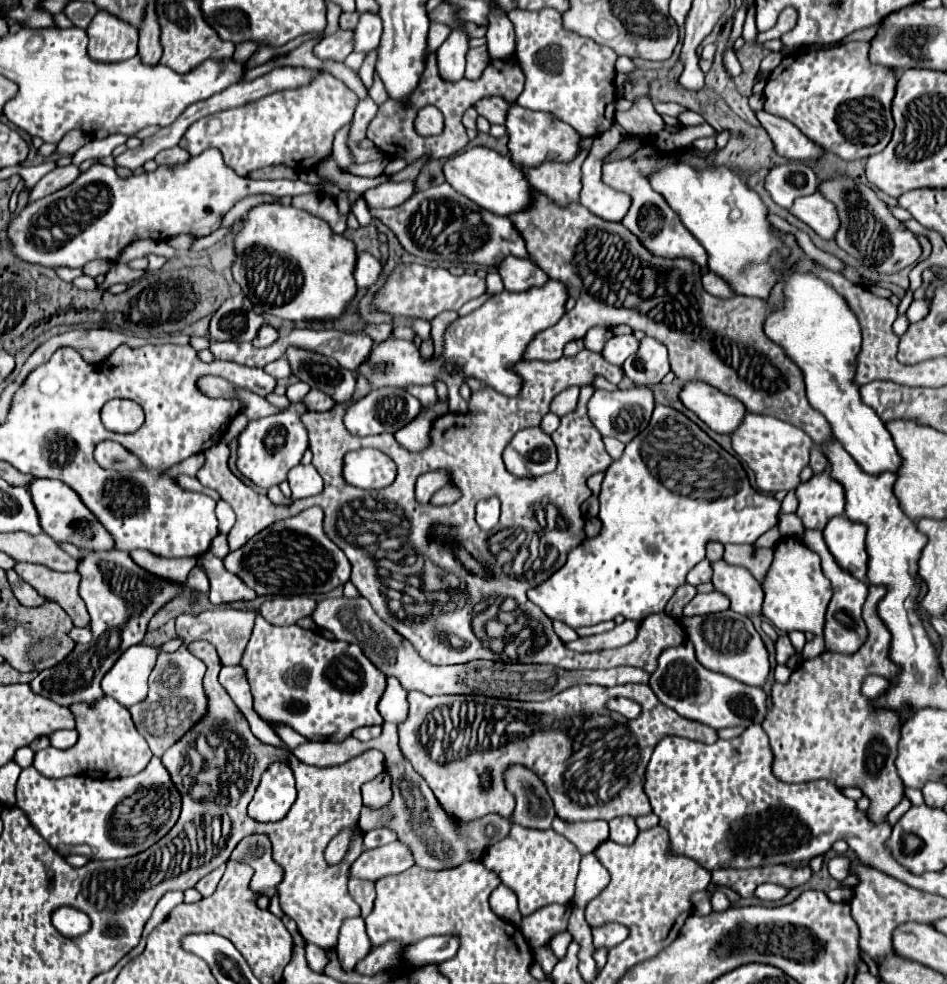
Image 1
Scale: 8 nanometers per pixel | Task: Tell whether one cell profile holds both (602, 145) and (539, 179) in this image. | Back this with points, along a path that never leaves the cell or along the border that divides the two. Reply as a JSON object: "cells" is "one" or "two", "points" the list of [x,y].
{"cells":"two","points":[[579,203],[580,193],[582,190],[580,183],[581,166],[582,163],[585,161],[587,154],[589,154],[589,149]]}

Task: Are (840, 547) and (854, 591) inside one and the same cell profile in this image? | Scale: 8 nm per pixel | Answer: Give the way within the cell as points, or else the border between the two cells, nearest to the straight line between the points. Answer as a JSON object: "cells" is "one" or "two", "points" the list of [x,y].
{"cells":"two","points":[[822,531],[825,542],[831,554],[837,560],[837,564],[844,568],[851,576],[857,578],[857,580],[868,583]]}

